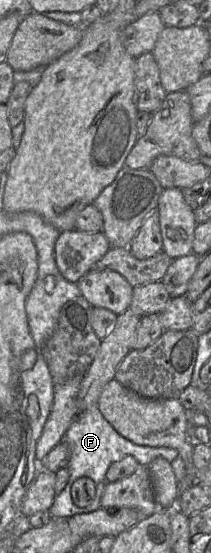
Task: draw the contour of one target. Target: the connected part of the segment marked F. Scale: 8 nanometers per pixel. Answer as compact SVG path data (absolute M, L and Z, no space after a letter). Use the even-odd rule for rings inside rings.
M77 375L62 384L54 385L51 410L36 444L35 457L39 465L45 456L61 441L65 442L70 450L67 465L69 479L48 510L51 518L69 518L77 514L91 513L101 508L100 501L105 488L106 472L112 463L120 461L125 456L132 456L139 464L148 467L155 458L162 457L171 463L179 455L178 451L173 448L137 445L124 438L106 421L96 405L78 414L76 398L82 378L83 375ZM81 477L88 477L96 484L94 500L84 508L77 507L71 498L71 486L75 480Z

